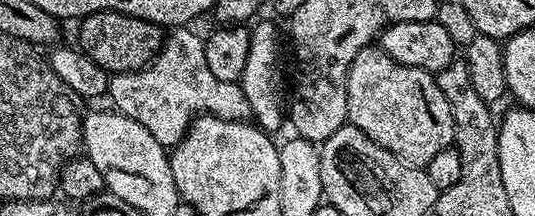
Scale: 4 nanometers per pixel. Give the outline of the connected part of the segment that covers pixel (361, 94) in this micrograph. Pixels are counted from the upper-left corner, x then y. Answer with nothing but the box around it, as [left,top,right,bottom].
[348,47,456,167]

